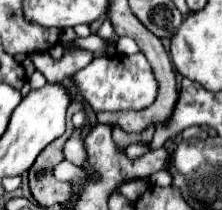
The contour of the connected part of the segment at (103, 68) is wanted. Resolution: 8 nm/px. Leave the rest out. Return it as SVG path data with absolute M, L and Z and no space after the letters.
M142 52L132 56L108 56L108 58L94 58L86 68L72 74L72 82L80 90L82 98L94 108L94 112L110 110L142 110L150 106L156 100L158 84L152 72L152 66L148 64L146 56Z

